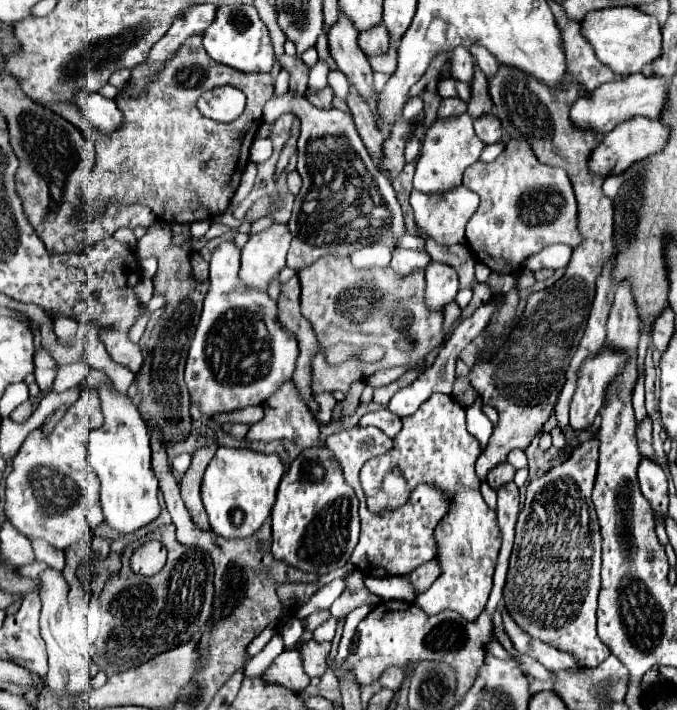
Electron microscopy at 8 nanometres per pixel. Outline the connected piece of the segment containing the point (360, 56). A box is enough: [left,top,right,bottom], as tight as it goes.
[328,14,378,110]

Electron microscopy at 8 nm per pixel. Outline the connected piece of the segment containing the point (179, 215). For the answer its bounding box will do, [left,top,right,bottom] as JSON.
[78,36,274,224]

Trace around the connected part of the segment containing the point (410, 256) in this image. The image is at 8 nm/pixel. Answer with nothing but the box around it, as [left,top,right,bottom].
[390,250,432,276]

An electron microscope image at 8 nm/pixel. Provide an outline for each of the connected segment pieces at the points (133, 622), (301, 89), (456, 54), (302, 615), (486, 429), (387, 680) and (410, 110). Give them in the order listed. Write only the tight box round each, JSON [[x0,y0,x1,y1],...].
[[96,526,214,676],[276,54,309,96],[450,46,476,82],[296,578,344,620],[466,396,492,450],[378,668,404,692],[402,96,424,118]]

